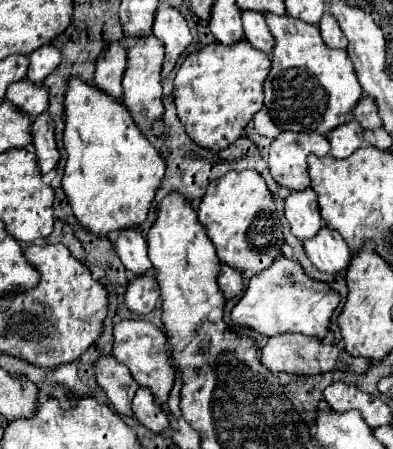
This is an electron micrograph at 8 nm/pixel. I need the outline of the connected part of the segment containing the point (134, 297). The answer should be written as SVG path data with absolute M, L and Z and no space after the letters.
M151 272L151 276L147 276L147 274L135 276L133 280L127 282L125 306L135 314L147 314L157 306L159 294L161 294L159 284L155 282L153 272Z

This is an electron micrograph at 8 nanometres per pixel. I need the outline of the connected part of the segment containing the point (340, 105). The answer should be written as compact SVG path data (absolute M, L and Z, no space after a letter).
M265 12L265 20L275 38L271 52L273 66L265 80L265 106L271 120L281 130L319 134L329 134L333 128L345 124L351 118L353 106L363 96L347 52L327 48L319 36L319 28L303 24L303 20L287 14L275 16L271 12Z

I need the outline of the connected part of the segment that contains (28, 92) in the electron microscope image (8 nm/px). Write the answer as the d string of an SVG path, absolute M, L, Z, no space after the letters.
M19 80L19 84L11 84L11 88L7 88L7 98L31 118L37 118L41 112L45 112L49 104L47 90L41 84L29 80Z

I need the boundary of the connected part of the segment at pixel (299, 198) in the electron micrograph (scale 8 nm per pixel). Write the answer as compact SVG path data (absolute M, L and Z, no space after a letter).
M305 188L303 192L291 192L285 198L285 218L291 224L291 232L299 240L315 236L323 226L315 192L311 188Z

